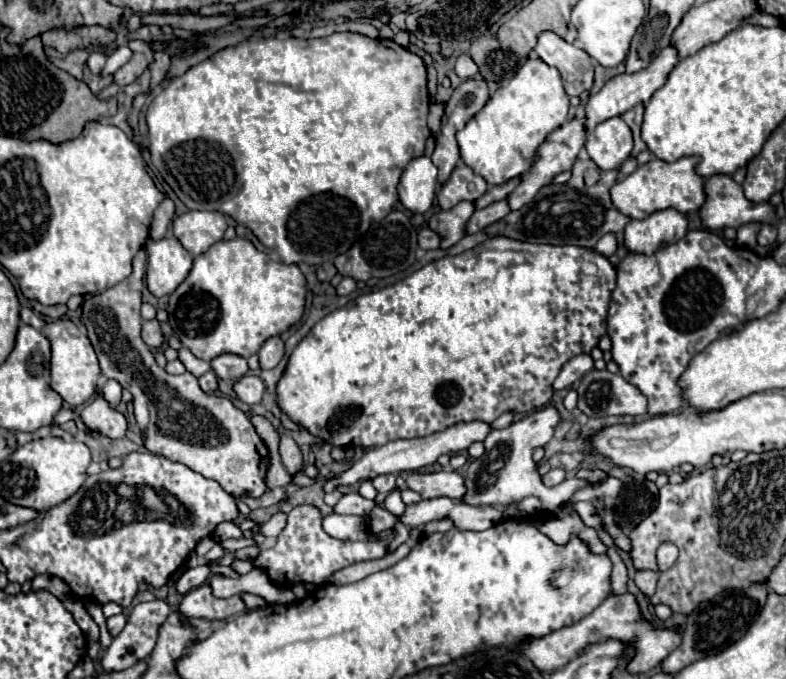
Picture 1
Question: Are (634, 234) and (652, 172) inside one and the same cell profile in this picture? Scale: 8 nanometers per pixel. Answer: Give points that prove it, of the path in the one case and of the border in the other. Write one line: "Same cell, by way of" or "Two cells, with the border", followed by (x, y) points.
Two cells, with the border (630, 219), (647, 218), (653, 212), (666, 210), (667, 208), (674, 208), (689, 216)

